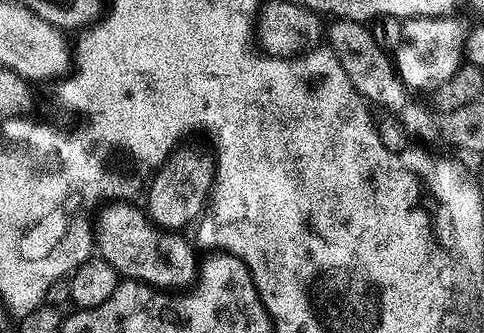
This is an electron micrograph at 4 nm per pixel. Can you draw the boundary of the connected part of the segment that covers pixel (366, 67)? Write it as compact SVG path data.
M336 20L331 23L332 31L327 31L326 42L333 54L342 64L344 71L348 73L348 79L351 80L352 86L361 98L369 103L381 102L384 106L389 106L391 113L399 117L400 122L407 128L409 135L424 134L431 124L432 118L419 106L418 103L408 102L404 99L406 87L400 80L399 74L396 73L396 67L389 51L383 50L374 40L371 29L363 22L345 22Z

